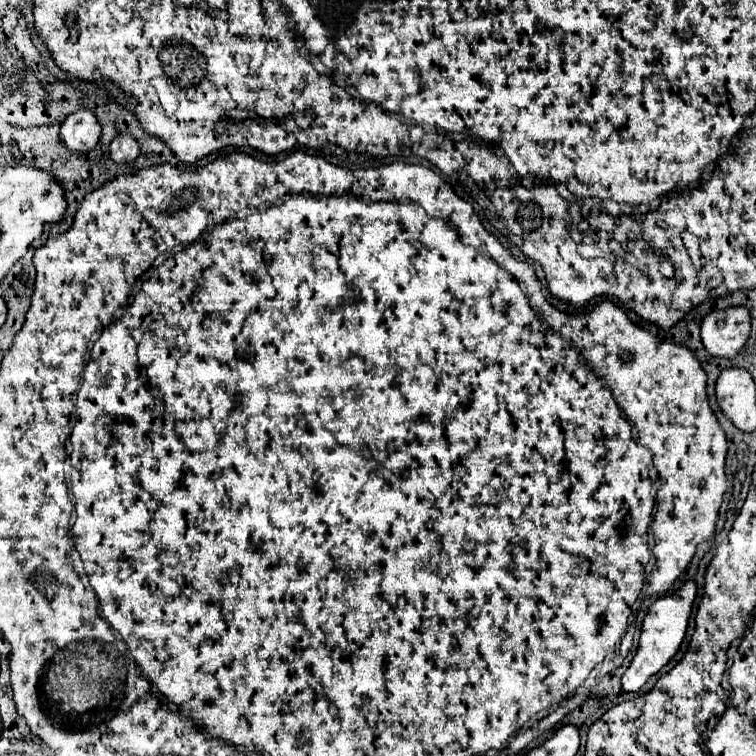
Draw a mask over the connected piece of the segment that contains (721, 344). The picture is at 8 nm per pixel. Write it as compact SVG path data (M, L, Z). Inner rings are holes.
M745 306L715 310L701 322L701 340L711 356L735 358L751 332L751 314Z

